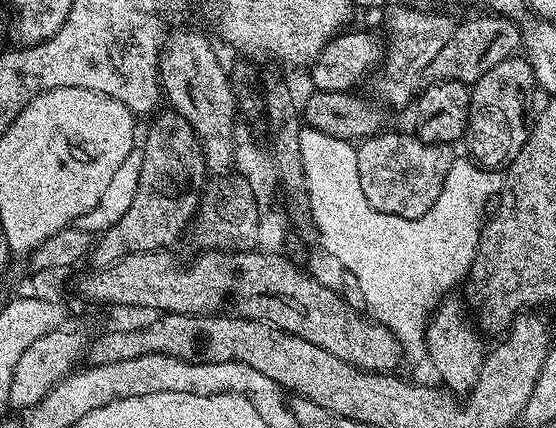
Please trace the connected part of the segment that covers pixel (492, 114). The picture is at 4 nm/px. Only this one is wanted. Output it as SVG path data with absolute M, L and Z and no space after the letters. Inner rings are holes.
M520 55L507 57L502 63L498 63L498 67L490 67L490 71L482 75L482 79L470 86L470 115L463 140L468 141L467 156L475 164L495 170L518 155L528 138L528 113L530 114L532 93L537 87L532 65Z

